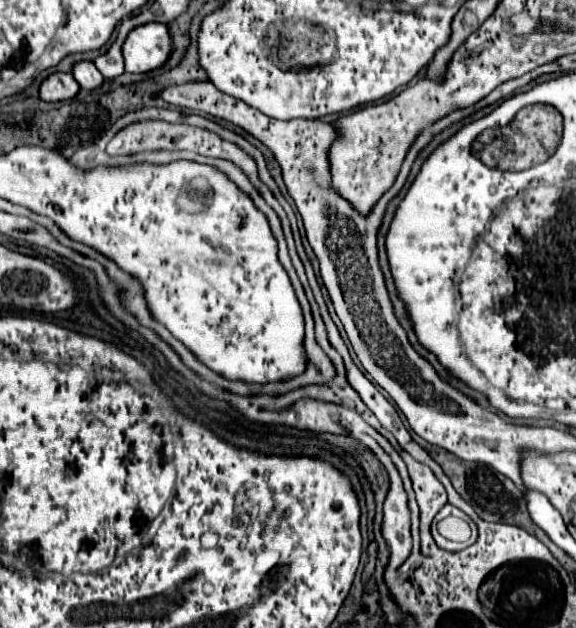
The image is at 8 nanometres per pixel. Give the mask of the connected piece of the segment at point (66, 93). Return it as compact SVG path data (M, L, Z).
M53 73L49 75L39 89L43 101L67 101L79 93L79 83L69 73Z

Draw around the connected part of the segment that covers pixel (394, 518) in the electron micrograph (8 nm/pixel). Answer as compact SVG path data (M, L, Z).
M361 433L357 437L359 441L363 441L377 457L379 461L385 465L385 469L389 471L389 495L387 501L383 505L385 509L385 521L383 521L383 537L387 539L389 551L391 551L391 565L385 571L385 579L393 583L393 577L397 577L397 569L401 567L399 561L403 563L409 553L411 553L411 515L409 515L409 507L407 507L407 493L403 489L403 481L397 473L397 467L393 465L391 457L379 447L379 443L369 437L367 433Z

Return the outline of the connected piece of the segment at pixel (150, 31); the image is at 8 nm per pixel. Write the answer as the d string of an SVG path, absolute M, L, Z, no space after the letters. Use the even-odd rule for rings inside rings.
M149 23L133 29L123 45L125 71L149 73L167 63L171 55L171 35L167 25Z

